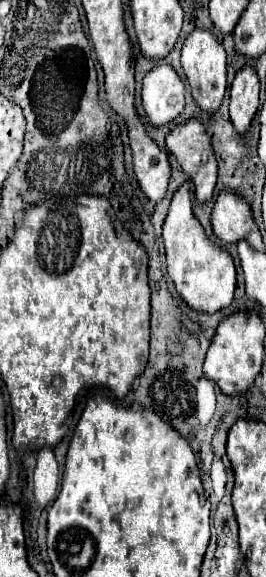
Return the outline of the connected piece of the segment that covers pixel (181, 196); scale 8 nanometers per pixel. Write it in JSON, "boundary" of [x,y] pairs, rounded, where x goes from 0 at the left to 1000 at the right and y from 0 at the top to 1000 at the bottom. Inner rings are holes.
{"boundary":[[[692,319],[654,336],[617,385],[609,409],[617,409],[617,430],[624,430],[632,478],[647,482],[677,516],[752,544],[812,544],[820,537],[857,534],[880,520],[880,499],[887,499],[880,454],[850,433],[805,426],[774,412],[767,395],[729,378],[707,319]]]}

